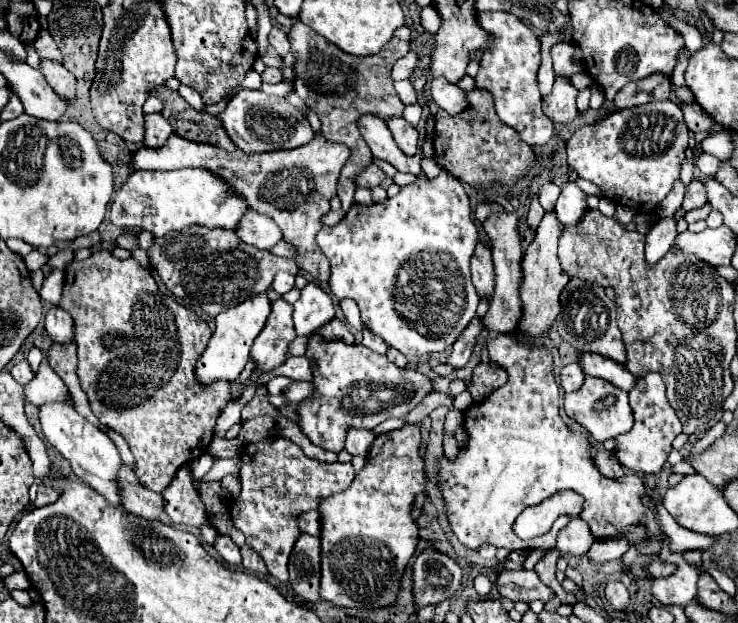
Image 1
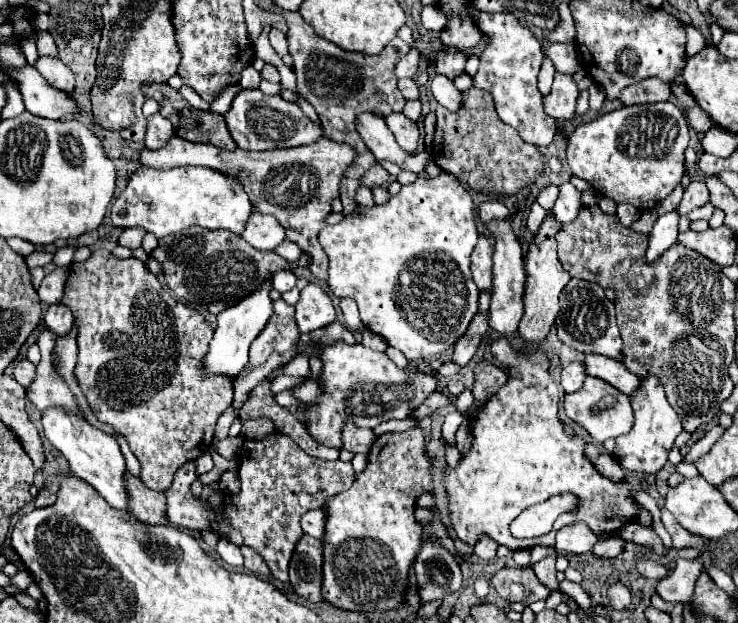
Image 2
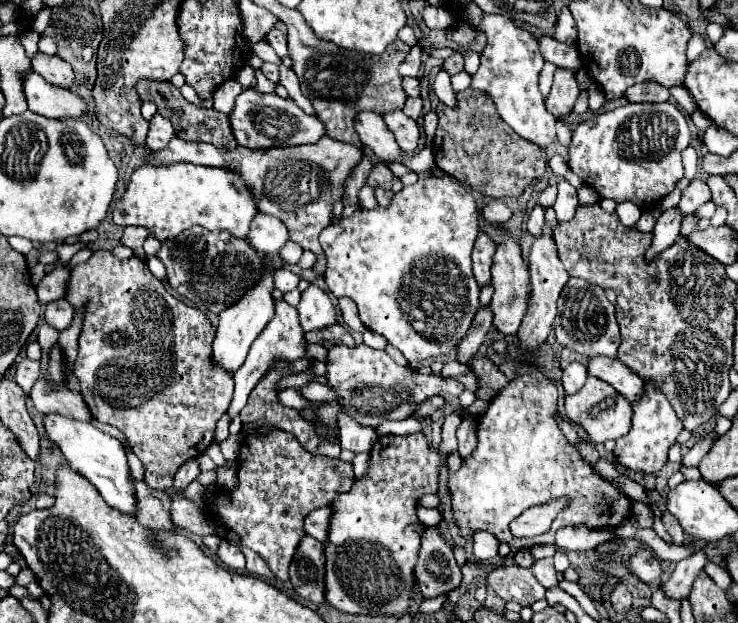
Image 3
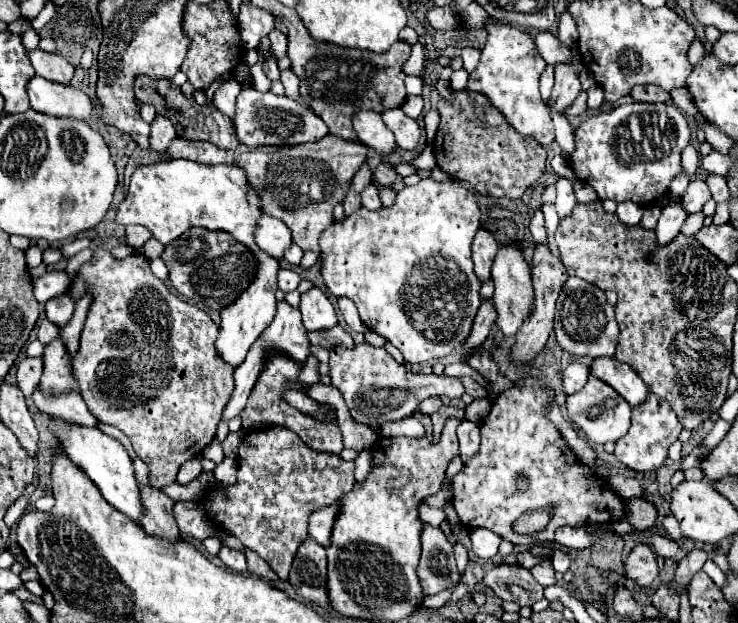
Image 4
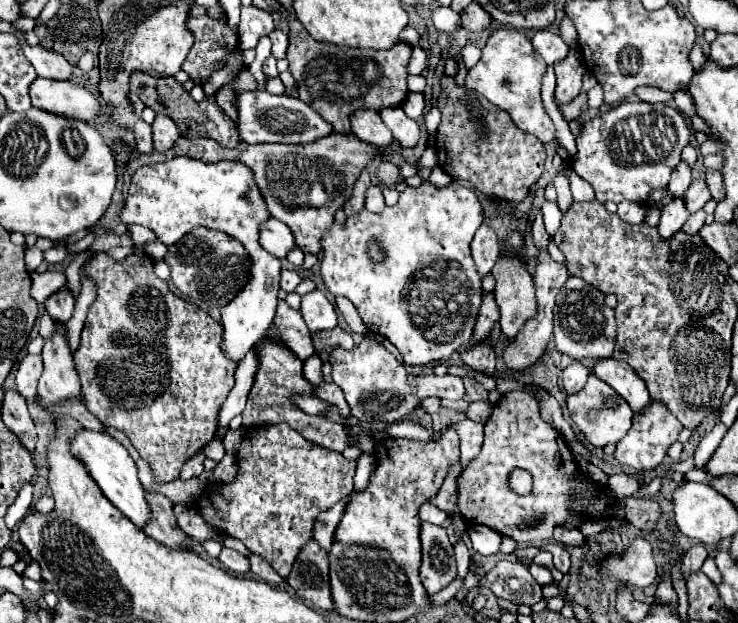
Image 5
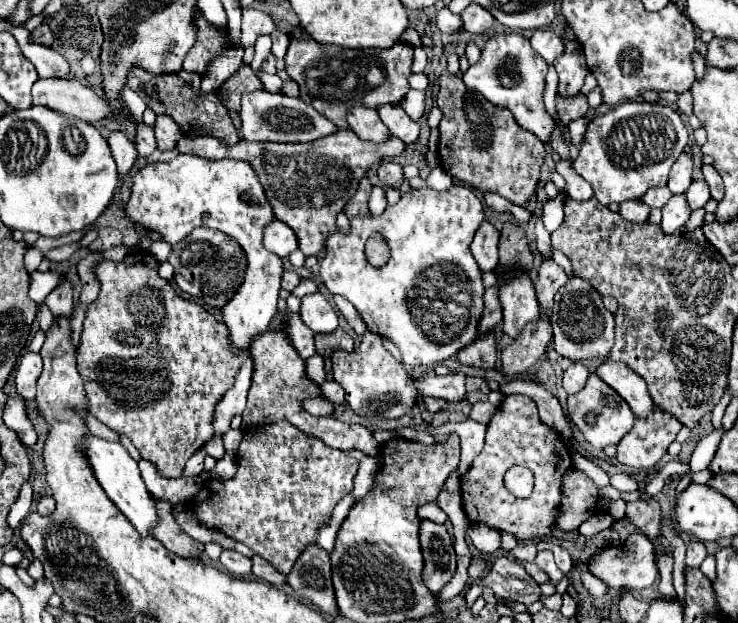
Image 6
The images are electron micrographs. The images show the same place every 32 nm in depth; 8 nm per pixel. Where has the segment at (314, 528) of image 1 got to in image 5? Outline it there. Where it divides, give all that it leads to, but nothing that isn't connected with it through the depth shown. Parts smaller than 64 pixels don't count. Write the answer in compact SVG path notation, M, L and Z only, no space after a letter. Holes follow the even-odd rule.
M344 498L340 500L338 504L334 504L334 508L330 508L322 518L320 522L316 522L316 536L314 540L324 548L324 550L330 550L332 548L332 542L334 542L334 532L346 512L346 506L348 506L350 498Z

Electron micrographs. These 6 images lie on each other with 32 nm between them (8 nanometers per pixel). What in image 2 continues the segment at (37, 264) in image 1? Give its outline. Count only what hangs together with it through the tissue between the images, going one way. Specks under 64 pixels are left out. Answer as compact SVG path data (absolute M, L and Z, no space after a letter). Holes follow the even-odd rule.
M36 250L36 252L32 252L30 256L26 256L26 264L28 264L30 268L34 268L34 266L46 266L46 264L52 264L52 258L54 258L54 254Z

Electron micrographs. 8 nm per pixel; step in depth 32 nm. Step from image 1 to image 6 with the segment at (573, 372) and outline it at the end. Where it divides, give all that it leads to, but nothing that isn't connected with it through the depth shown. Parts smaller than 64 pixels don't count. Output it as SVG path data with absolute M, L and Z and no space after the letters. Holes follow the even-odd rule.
M578 362L572 364L572 366L568 366L566 372L564 372L564 376L562 376L564 390L566 390L568 394L576 394L576 392L580 392L580 390L584 388L588 376L590 376L590 372L586 370L586 366L582 366L582 364L578 364Z

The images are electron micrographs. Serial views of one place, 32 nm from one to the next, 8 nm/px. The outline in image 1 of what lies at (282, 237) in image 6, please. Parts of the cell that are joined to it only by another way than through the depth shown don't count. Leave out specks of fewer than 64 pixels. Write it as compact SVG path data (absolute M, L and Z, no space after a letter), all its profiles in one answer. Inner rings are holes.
M254 210L244 216L244 224L240 224L236 234L240 236L240 240L260 250L270 250L282 240L282 230L276 226L276 222L270 216L258 214Z

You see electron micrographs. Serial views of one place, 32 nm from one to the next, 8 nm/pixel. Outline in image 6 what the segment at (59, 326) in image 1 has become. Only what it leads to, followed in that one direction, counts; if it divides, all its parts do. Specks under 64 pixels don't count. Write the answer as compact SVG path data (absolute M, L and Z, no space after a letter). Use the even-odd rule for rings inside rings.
M62 274L60 284L46 296L46 304L52 310L54 316L72 316L72 296L74 296L74 288L72 282L68 280L66 274Z

